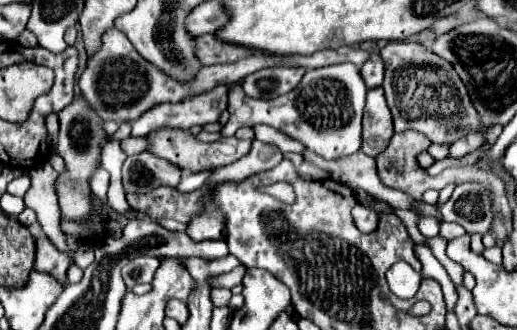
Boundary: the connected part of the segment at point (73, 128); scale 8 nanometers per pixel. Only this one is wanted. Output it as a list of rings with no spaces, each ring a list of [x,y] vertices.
[[[79,96],[79,100],[75,100],[73,104],[69,104],[67,108],[63,108],[59,112],[59,124],[61,124],[59,142],[57,142],[57,146],[53,146],[53,152],[59,154],[67,166],[67,170],[63,174],[59,174],[59,180],[57,180],[61,214],[67,216],[69,220],[91,226],[91,222],[89,222],[89,212],[91,212],[89,192],[91,192],[91,188],[87,184],[87,178],[97,168],[99,158],[101,158],[99,156],[101,154],[101,142],[105,138],[103,120],[89,108],[89,104],[83,100],[83,96]]]

